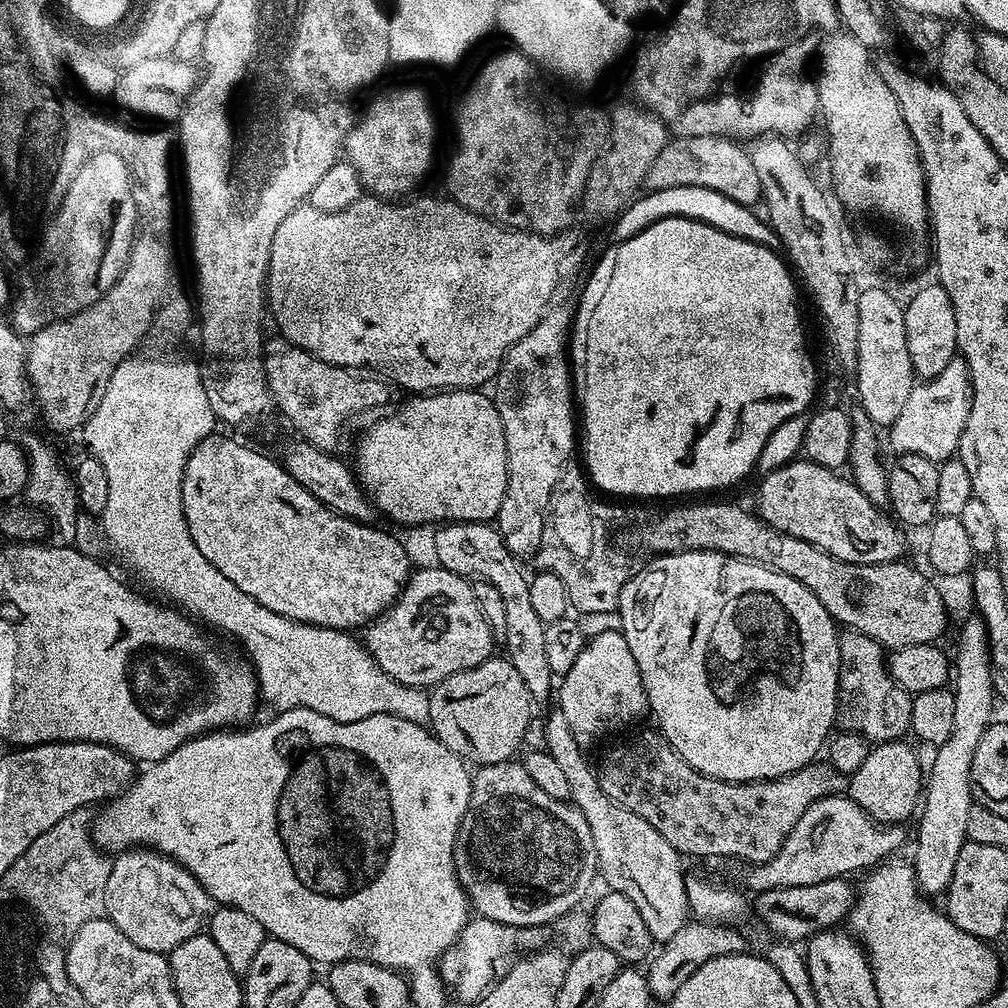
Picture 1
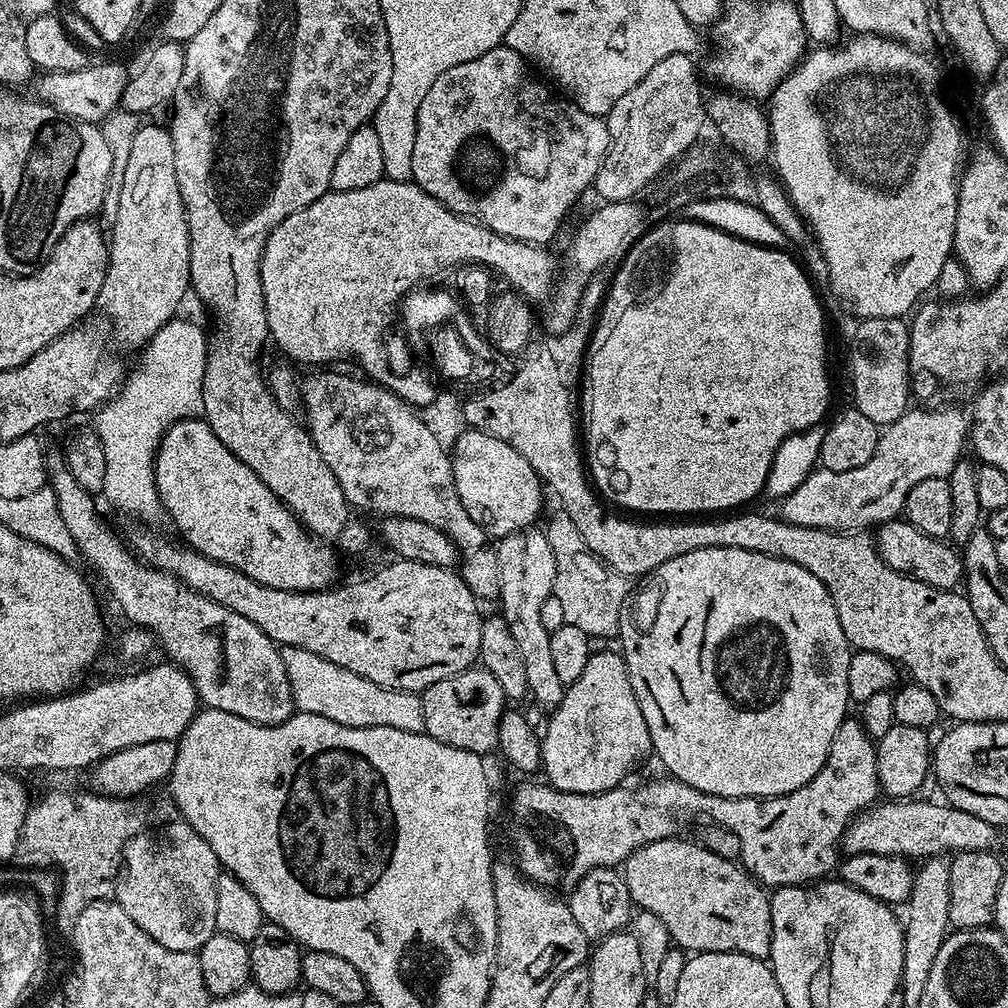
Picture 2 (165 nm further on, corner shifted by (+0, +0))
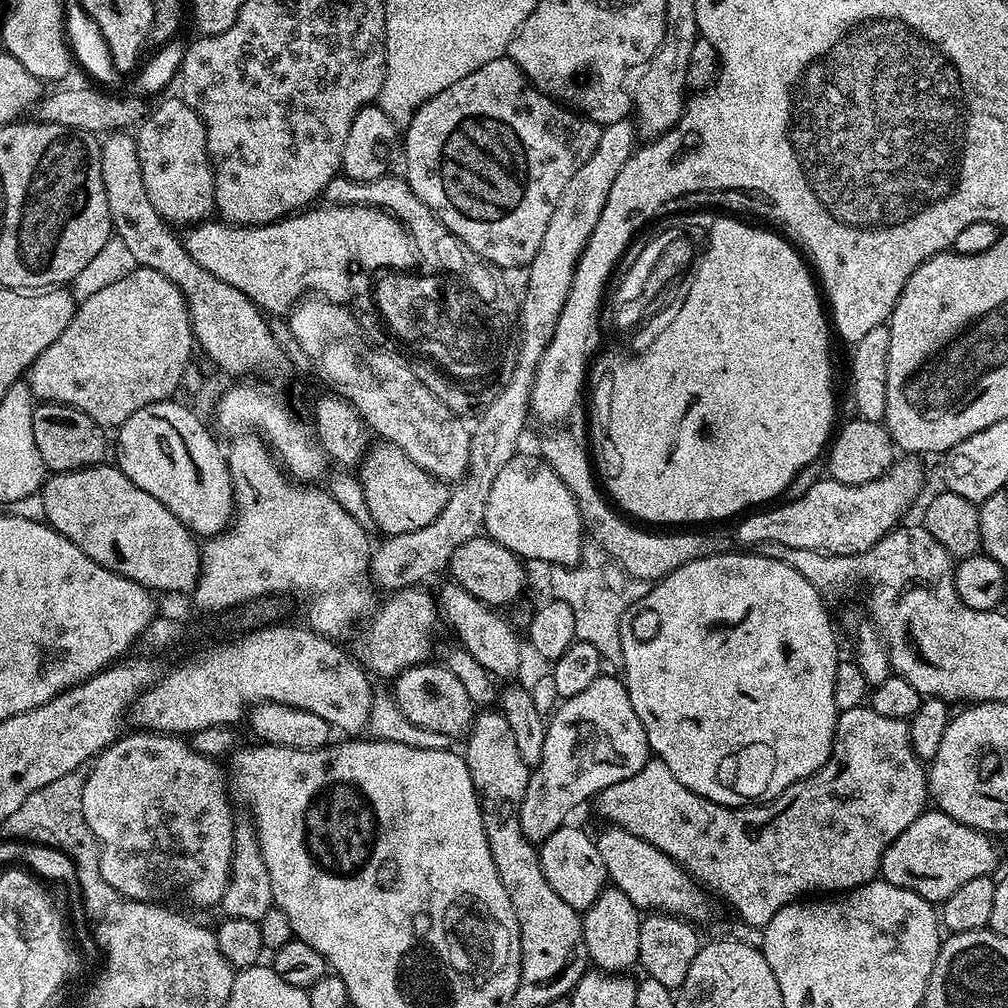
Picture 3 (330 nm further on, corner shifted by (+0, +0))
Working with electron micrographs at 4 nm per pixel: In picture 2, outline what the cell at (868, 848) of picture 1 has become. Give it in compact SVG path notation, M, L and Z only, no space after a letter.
M888 798L864 809L849 822L844 832L842 848L847 855L882 854L883 856L902 856L927 858L958 852L991 852L997 846L996 825L966 814L947 803L935 804L932 800L921 798Z

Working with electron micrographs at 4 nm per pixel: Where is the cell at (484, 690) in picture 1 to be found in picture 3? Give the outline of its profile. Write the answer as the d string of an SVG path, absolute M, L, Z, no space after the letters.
M425 662L413 664L411 668L402 670L394 677L390 695L395 700L399 710L416 726L426 730L438 731L451 738L463 737L471 728L474 719L474 705L470 694L466 694L466 686L450 674L443 663Z

